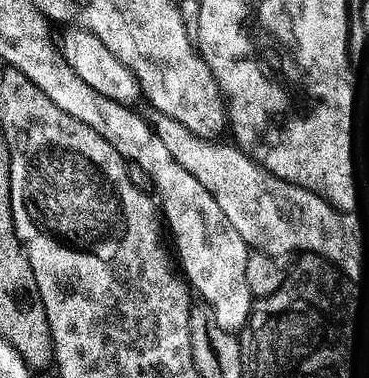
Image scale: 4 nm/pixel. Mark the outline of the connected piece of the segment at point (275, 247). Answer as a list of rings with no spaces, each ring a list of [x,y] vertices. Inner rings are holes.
[[[152,109],[149,114],[146,120],[152,133],[158,135],[158,139],[162,139],[162,144],[166,146],[166,151],[170,151],[170,155],[174,155],[174,159],[182,163],[182,167],[186,167],[186,171],[190,171],[190,175],[202,183],[202,187],[206,187],[220,208],[228,228],[242,235],[249,250],[269,255],[298,254],[298,247],[304,245],[310,235],[310,227],[300,227],[298,223],[294,227],[294,223],[286,221],[286,195],[284,211],[276,207],[276,189],[286,191],[286,179],[278,179],[256,161],[251,161],[235,144],[219,145],[219,140],[194,135],[194,131],[182,127],[178,119],[170,119],[170,115],[162,115],[162,111],[157,109]],[[278,213],[282,213],[284,223],[282,219],[278,223]]]

